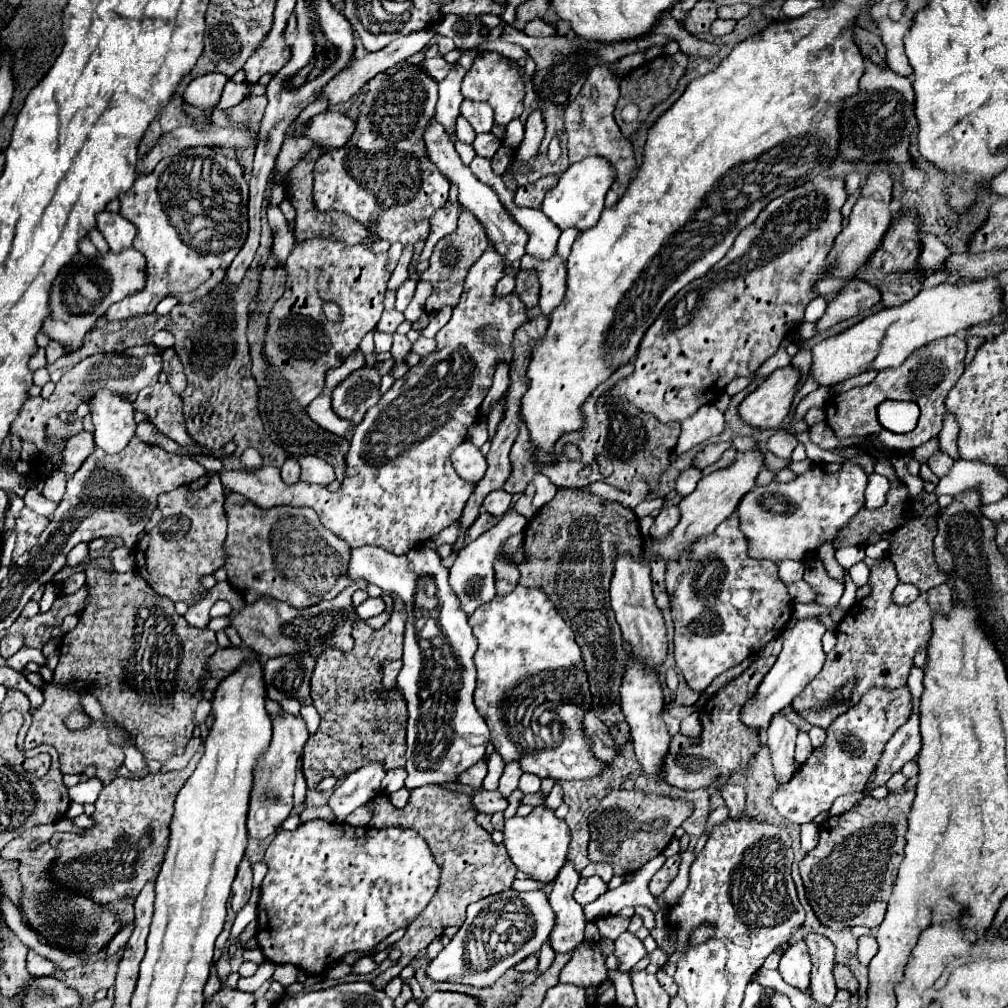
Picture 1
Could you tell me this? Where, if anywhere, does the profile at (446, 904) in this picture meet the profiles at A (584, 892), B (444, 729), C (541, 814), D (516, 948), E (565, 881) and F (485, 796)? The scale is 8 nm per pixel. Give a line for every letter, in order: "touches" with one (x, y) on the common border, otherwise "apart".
A: apart
B: touches (425, 785)
C: touches (510, 856)
D: touches (487, 896)
E: apart
F: touches (472, 804)

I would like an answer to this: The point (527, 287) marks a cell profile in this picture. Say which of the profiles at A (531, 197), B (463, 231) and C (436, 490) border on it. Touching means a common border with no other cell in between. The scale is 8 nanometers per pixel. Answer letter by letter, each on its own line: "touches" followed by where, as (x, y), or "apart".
A: apart
B: apart
C: touches (520, 299)

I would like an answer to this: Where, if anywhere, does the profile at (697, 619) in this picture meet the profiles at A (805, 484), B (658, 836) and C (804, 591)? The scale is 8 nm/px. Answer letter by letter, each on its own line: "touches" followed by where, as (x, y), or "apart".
A: touches (747, 543)
B: apart
C: touches (789, 594)

